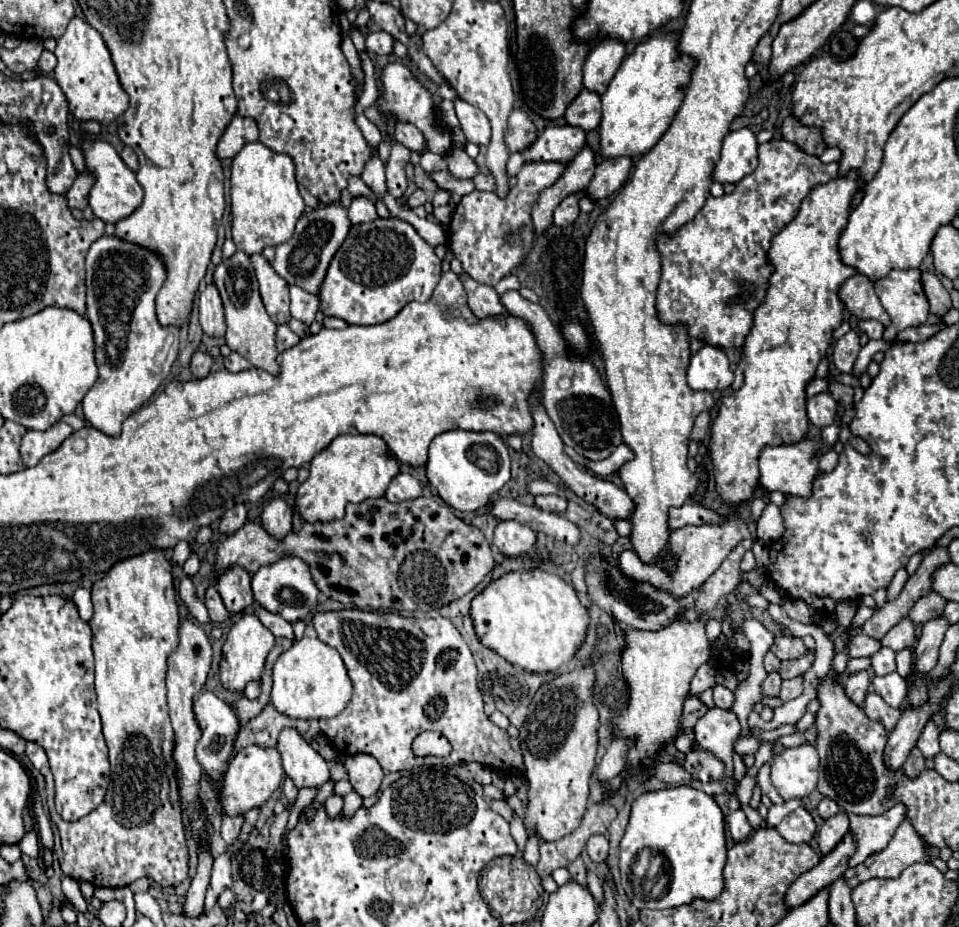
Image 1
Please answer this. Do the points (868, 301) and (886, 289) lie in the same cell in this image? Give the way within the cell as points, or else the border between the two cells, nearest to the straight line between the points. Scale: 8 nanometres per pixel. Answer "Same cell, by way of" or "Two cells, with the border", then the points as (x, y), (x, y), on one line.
Two cells, with the border (874, 284), (875, 293), (891, 318), (891, 326), (884, 328)

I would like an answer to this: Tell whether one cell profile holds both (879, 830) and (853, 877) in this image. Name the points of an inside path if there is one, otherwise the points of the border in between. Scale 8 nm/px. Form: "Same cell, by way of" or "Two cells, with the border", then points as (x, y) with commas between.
Two cells, with the border (848, 868), (855, 868), (857, 865), (860, 865), (860, 862), (865, 862), (866, 858), (882, 851), (893, 838), (897, 827), (906, 818)

